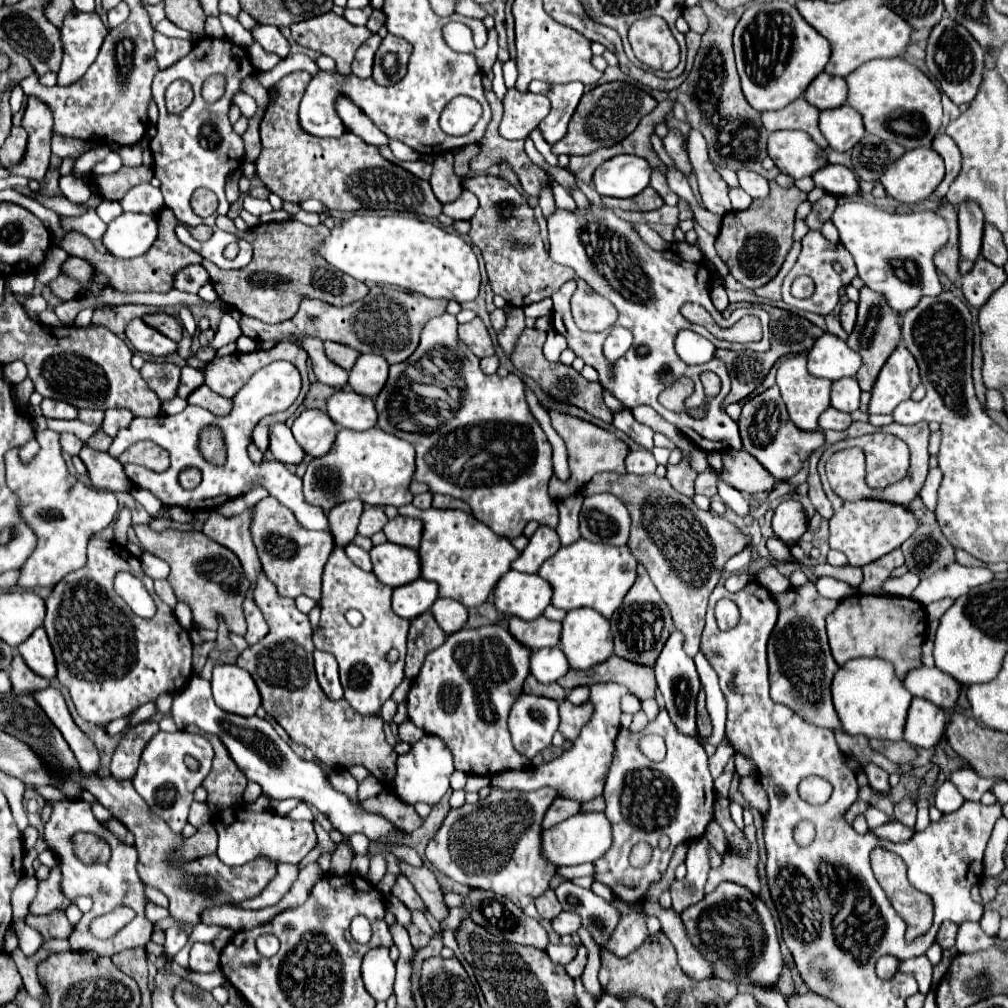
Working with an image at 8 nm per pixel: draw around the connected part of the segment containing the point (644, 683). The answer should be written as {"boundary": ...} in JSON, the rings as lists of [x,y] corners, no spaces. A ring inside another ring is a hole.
{"boundary":[[[612,655],[610,659],[606,659],[604,663],[600,663],[596,667],[590,667],[588,671],[570,669],[564,677],[558,679],[558,683],[566,691],[570,691],[578,685],[590,687],[590,685],[604,683],[604,681],[614,681],[614,683],[626,685],[640,701],[654,697],[654,689],[656,689],[656,679],[654,679],[652,667],[640,667],[626,659],[618,659],[616,655]]]}

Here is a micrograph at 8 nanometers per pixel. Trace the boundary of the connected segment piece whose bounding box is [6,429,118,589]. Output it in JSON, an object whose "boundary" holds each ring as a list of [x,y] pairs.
{"boundary":[[[46,429],[36,433],[36,441],[42,449],[28,465],[20,463],[18,449],[6,453],[6,485],[16,497],[20,497],[20,515],[24,523],[36,531],[36,551],[32,551],[24,567],[20,567],[16,583],[24,589],[52,587],[64,575],[84,567],[90,535],[98,535],[114,521],[114,515],[118,515],[118,501],[112,491],[86,487],[68,473],[60,449],[60,433]]]}

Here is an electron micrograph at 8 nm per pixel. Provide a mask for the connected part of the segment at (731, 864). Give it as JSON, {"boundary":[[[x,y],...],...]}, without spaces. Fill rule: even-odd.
{"boundary":[[[754,825],[744,827],[744,833],[750,841],[750,855],[746,859],[740,859],[732,849],[728,851],[728,855],[722,859],[722,865],[718,869],[712,869],[708,875],[708,883],[706,883],[706,893],[714,891],[718,887],[718,883],[722,881],[734,881],[740,883],[744,887],[748,887],[754,895],[760,893],[760,877],[758,877],[758,843],[756,843],[756,829]]]}

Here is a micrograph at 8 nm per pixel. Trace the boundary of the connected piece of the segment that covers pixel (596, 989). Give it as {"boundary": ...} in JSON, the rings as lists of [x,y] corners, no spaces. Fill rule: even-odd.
{"boundary":[[[578,929],[578,935],[580,936],[580,939],[582,939],[582,945],[588,949],[588,963],[586,963],[586,969],[584,969],[582,977],[580,977],[580,981],[582,981],[584,989],[586,989],[590,995],[600,997],[600,995],[604,993],[602,985],[598,983],[598,969],[600,969],[600,947],[592,941],[592,937],[590,937],[590,933],[586,929]]]}

